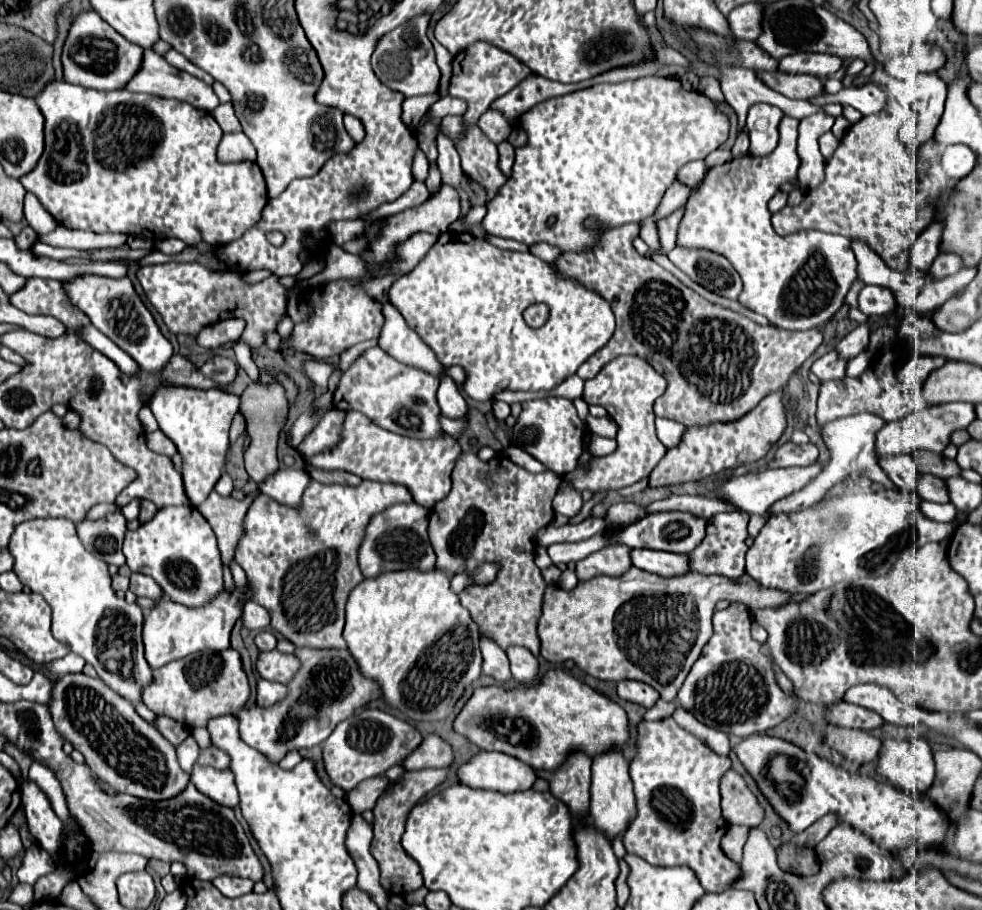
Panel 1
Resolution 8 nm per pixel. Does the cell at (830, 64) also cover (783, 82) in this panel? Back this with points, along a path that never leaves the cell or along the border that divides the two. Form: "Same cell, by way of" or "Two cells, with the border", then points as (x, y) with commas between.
Two cells, with the border (778, 68), (780, 69), (780, 71), (786, 73), (815, 75), (816, 77), (819, 77), (821, 78), (821, 80), (823, 80)

